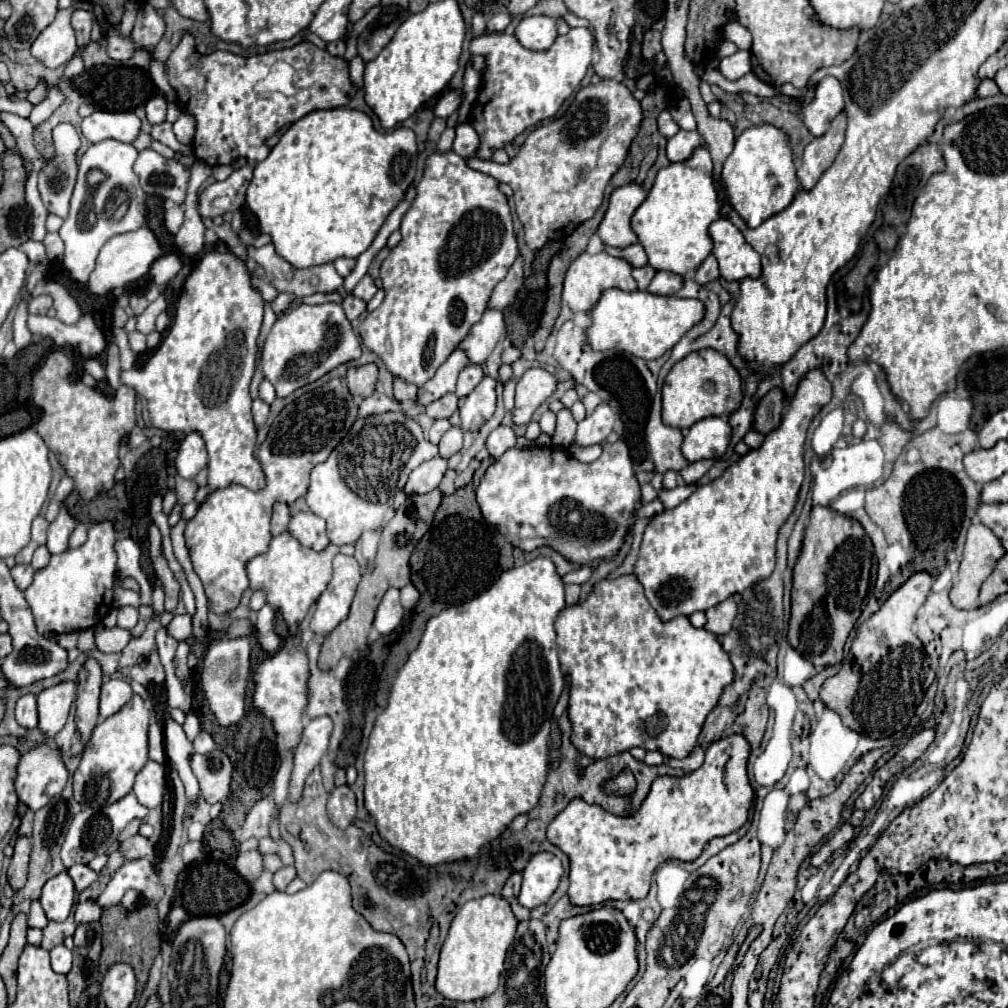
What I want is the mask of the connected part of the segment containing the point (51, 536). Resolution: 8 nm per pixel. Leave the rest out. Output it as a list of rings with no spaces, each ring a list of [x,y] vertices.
[[[60,505],[60,513],[56,517],[56,521],[50,523],[48,527],[48,551],[50,553],[62,553],[68,549],[68,537],[76,527],[76,519],[70,515],[70,511],[66,509],[66,505]]]

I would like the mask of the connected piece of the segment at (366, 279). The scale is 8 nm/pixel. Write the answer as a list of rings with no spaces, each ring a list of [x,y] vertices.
[[[364,275],[364,277],[358,281],[358,285],[354,287],[352,295],[358,297],[358,299],[364,299],[364,301],[370,301],[376,291],[378,291],[378,289],[376,289],[376,285],[374,285],[374,279],[372,279],[370,275]]]

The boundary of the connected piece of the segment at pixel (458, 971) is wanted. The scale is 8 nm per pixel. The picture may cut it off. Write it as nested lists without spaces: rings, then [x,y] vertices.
[[[484,895],[480,899],[472,899],[462,905],[462,909],[452,919],[448,937],[440,951],[440,963],[438,963],[438,977],[436,977],[436,989],[440,995],[452,1001],[476,1001],[492,995],[498,987],[500,973],[504,971],[504,959],[508,953],[508,947],[516,935],[516,917],[510,911],[510,903],[500,895]]]

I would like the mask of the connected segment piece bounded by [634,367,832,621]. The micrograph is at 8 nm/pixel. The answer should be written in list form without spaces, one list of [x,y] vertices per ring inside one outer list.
[[[820,367],[810,369],[798,383],[796,393],[790,397],[782,423],[772,429],[762,447],[752,449],[736,463],[732,463],[718,479],[698,487],[684,503],[674,509],[666,509],[654,515],[644,531],[640,555],[634,567],[634,575],[640,579],[650,605],[656,609],[662,621],[676,615],[692,615],[694,611],[706,611],[734,593],[750,589],[756,581],[770,577],[776,565],[776,539],[780,527],[786,523],[796,507],[800,485],[804,479],[804,441],[806,431],[814,415],[822,405],[830,403],[832,385]]]

